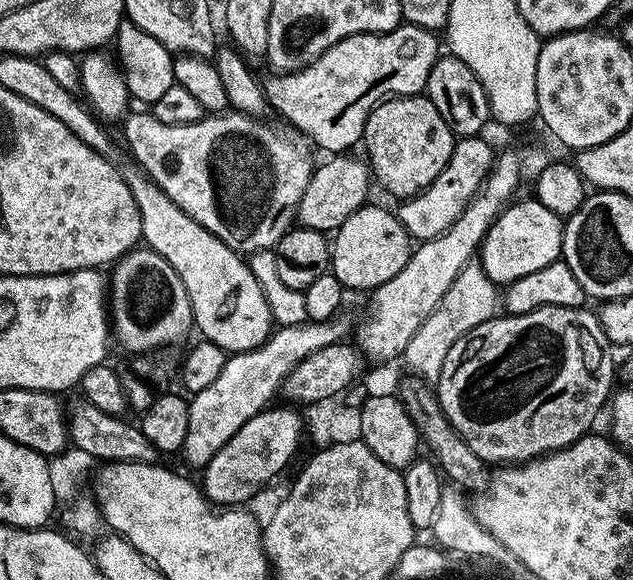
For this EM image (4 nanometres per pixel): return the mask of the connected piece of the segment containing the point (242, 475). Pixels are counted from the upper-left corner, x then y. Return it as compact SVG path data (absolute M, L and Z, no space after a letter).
M276 406L263 409L244 423L208 464L203 466L204 477L200 480L200 487L211 504L219 507L238 507L247 504L293 457L300 435L303 436L304 433L303 416L293 406Z

